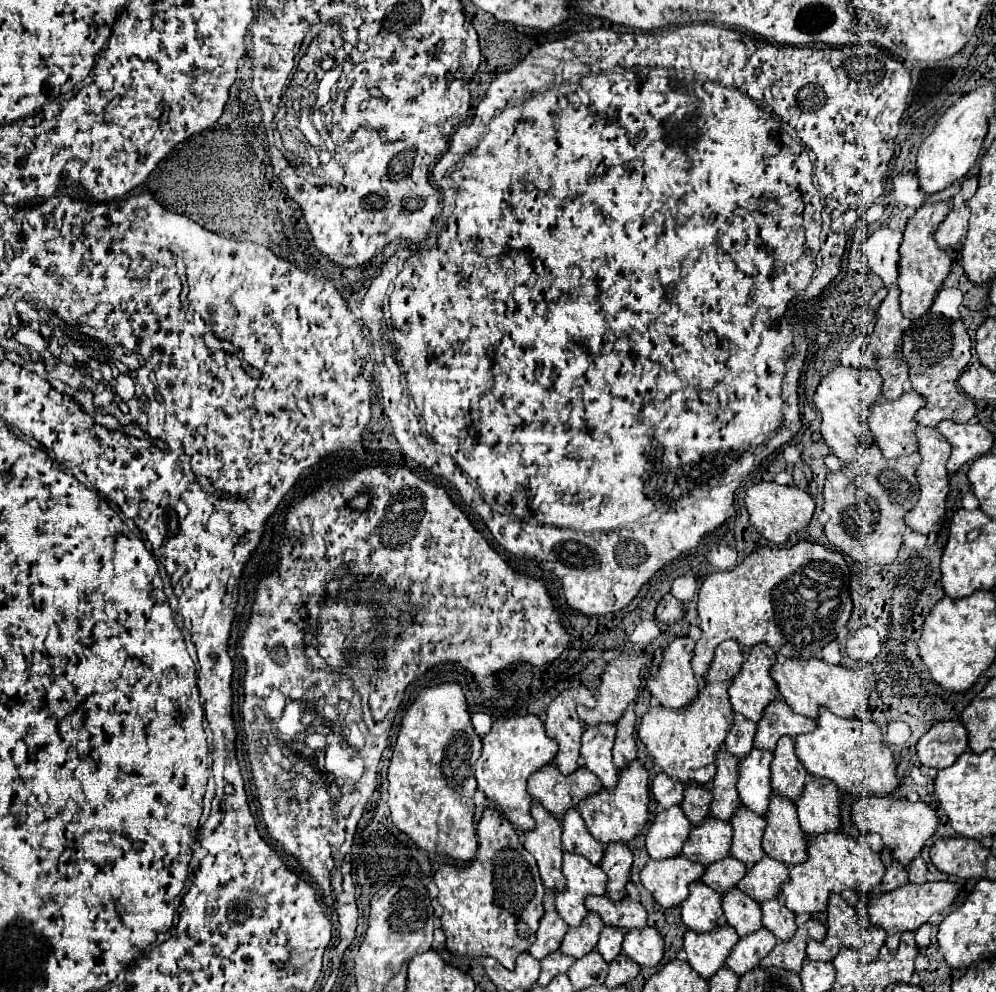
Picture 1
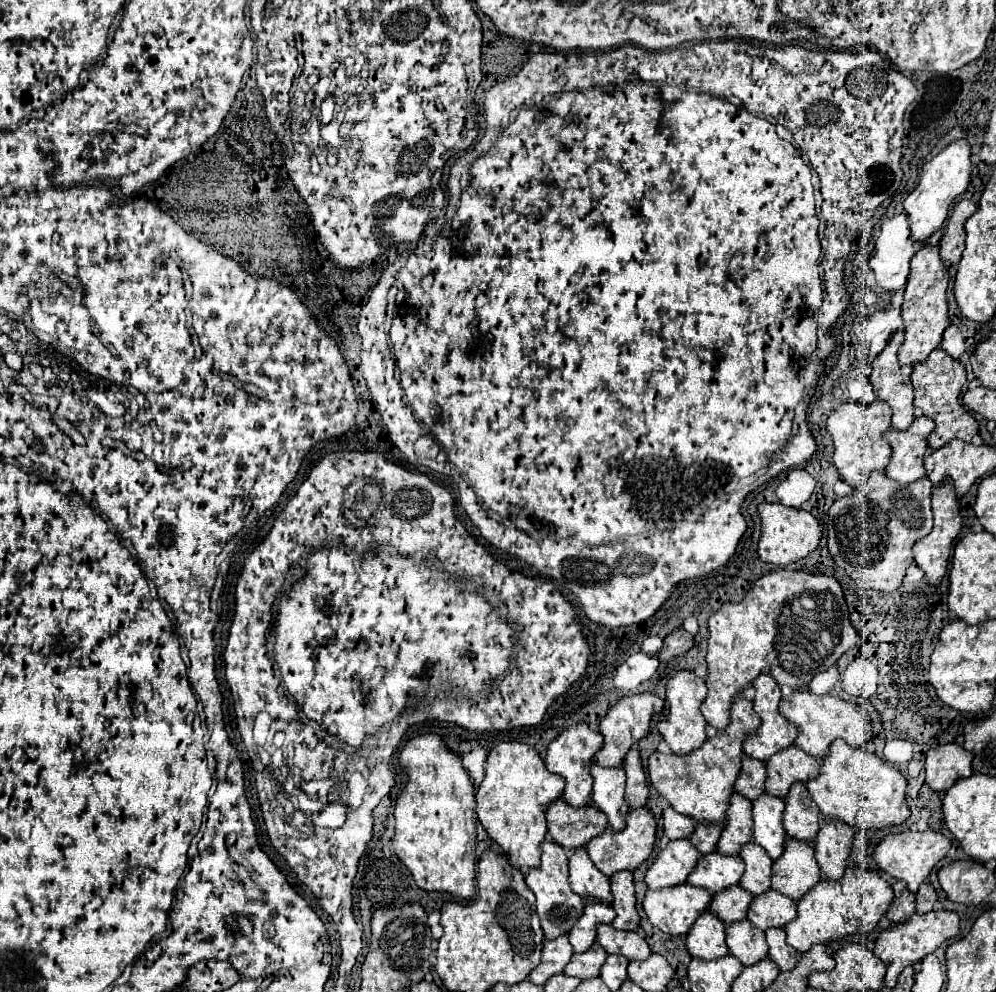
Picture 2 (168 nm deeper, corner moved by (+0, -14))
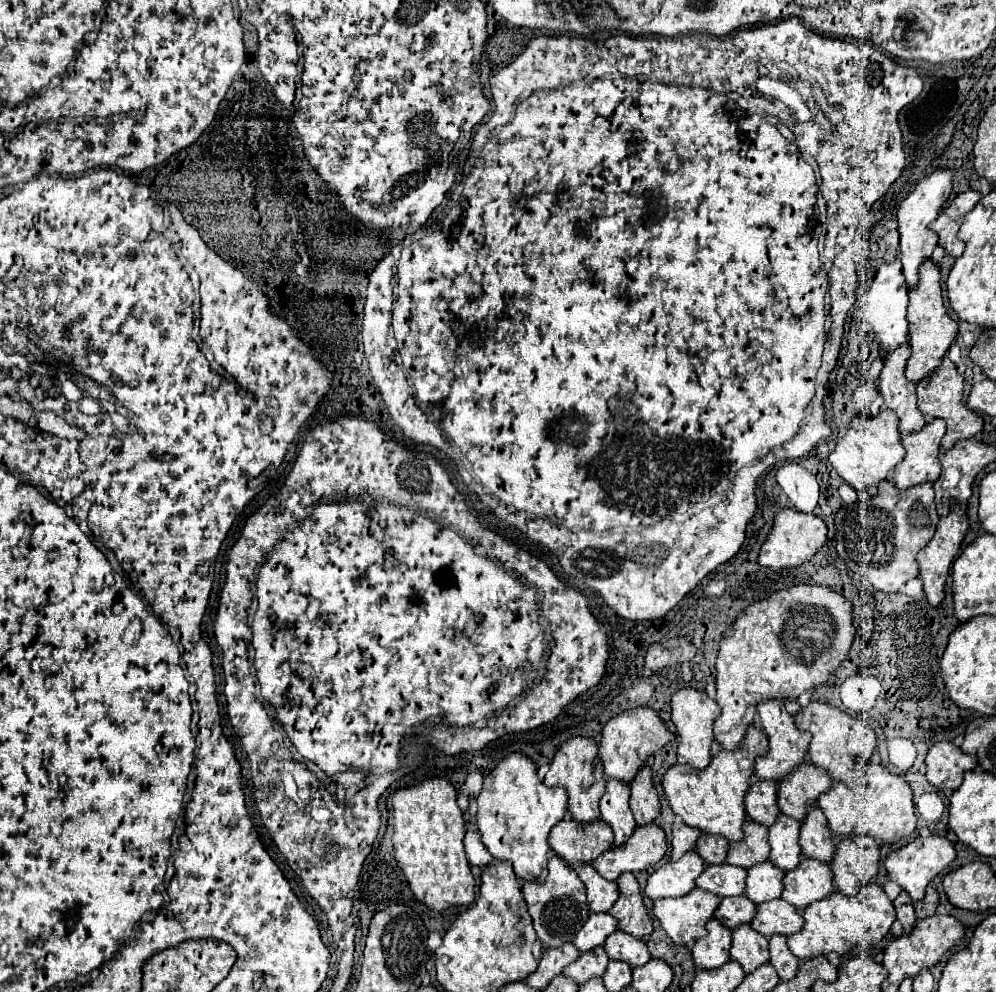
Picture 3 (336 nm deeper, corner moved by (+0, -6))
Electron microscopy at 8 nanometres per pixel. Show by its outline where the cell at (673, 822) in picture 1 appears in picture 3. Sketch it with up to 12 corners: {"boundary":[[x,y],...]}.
{"boundary":[[689,851],[647,879],[649,899],[685,897],[705,871]]}

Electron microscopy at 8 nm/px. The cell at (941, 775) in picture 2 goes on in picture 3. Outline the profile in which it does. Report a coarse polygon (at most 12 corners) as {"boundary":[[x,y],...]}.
{"boundary":[[951,741],[929,749],[927,781],[955,791],[977,757]]}

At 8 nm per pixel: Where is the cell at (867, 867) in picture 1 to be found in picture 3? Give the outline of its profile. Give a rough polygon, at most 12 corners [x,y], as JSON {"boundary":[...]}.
{"boundary":[[883,887],[833,893],[787,939],[797,959],[875,947],[895,921]]}

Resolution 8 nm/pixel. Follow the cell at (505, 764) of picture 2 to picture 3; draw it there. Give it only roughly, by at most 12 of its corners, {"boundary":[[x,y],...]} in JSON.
{"boundary":[[523,753],[477,797],[481,843],[519,881],[545,881],[565,789]]}

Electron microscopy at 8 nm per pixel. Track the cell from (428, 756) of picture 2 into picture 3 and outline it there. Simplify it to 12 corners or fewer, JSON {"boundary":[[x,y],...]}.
{"boundary":[[447,779],[393,795],[393,847],[431,911],[467,907],[475,879]]}

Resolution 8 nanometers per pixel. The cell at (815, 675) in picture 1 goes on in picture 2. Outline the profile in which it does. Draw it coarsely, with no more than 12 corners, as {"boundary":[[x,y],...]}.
{"boundary":[[795,689],[779,711],[795,745],[823,759],[833,739],[871,739],[869,717],[851,701]]}

